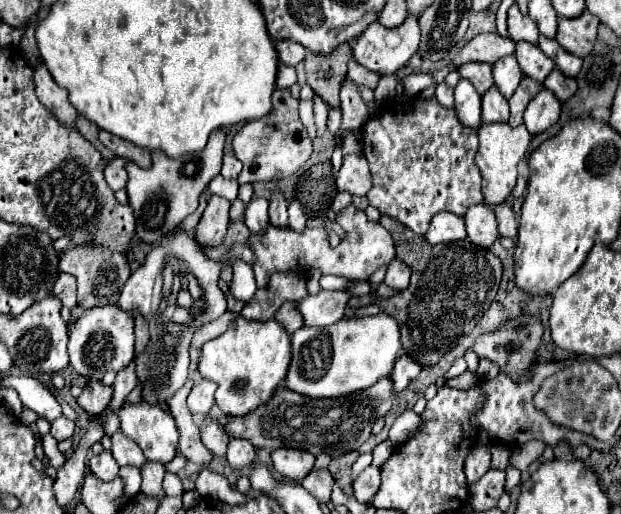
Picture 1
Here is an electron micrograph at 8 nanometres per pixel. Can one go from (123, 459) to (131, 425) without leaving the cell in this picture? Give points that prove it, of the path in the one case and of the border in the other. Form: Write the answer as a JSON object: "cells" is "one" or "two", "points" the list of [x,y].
{"cells":"two","points":[[120,429],[123,431],[123,434],[125,434],[125,436],[132,438],[141,447],[141,450],[145,453],[145,458],[147,458],[148,461]]}

